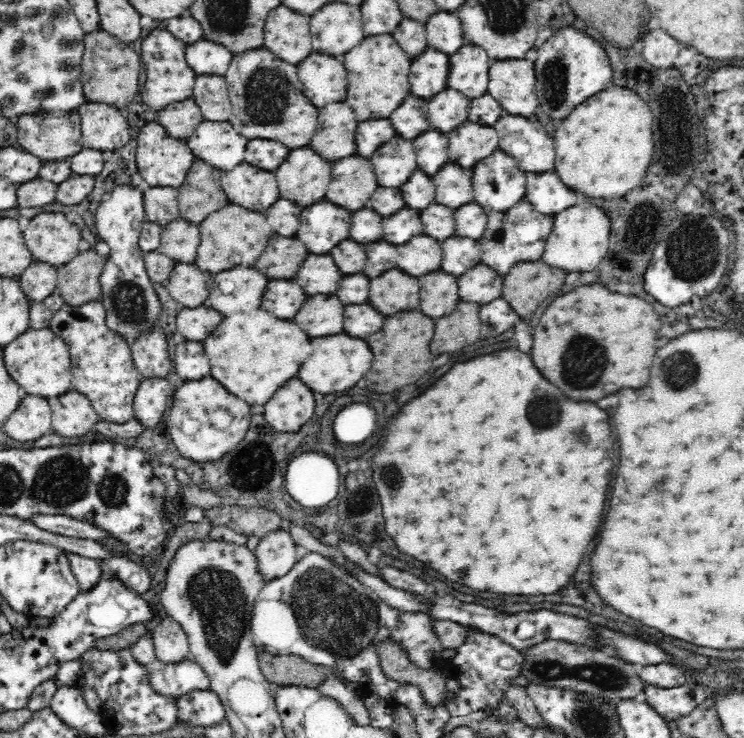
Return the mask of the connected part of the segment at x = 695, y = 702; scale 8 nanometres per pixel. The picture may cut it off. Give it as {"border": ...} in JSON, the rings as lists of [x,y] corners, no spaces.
{"border":[[[689,681],[675,688],[657,688],[646,686],[643,699],[654,707],[665,719],[672,720],[690,714],[706,698],[703,686]]]}

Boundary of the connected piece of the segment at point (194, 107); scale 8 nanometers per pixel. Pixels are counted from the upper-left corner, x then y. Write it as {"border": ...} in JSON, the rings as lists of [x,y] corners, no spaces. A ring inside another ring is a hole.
{"border":[[[192,98],[174,102],[157,113],[156,121],[165,128],[165,131],[172,138],[183,140],[194,134],[197,124],[204,120],[199,106]]]}

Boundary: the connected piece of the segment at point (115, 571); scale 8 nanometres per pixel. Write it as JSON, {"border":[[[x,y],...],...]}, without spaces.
{"border":[[[113,557],[100,562],[102,563],[103,574],[106,577],[122,581],[126,587],[139,595],[150,590],[150,582],[152,580],[150,567],[135,564],[126,557]]]}

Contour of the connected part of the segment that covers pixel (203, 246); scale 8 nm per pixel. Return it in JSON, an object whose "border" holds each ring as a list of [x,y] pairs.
{"border":[[[228,204],[226,208],[210,214],[210,218],[206,218],[198,228],[200,228],[202,242],[198,246],[196,264],[200,266],[200,270],[206,270],[206,272],[222,272],[238,264],[246,268],[252,266],[260,258],[268,240],[272,238],[272,226],[264,218],[264,214],[252,212],[234,204]]]}

